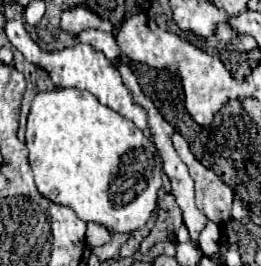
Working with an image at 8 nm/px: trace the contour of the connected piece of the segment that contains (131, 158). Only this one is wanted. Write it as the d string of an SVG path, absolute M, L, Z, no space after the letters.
M52 89L52 91L46 91L46 93L38 93L32 101L32 109L30 109L30 115L28 115L28 127L26 127L26 147L30 151L30 167L32 167L32 173L34 173L34 179L36 179L36 187L38 191L58 203L58 205L66 205L66 207L72 207L76 211L76 215L82 219L82 221L94 221L102 227L106 227L110 233L132 233L136 229L142 229L146 225L146 221L150 219L152 211L156 209L156 199L158 199L158 189L162 187L162 159L154 147L154 143L150 143L142 133L140 129L136 129L136 125L122 117L120 113L112 111L110 107L102 105L92 93L88 91L80 91L80 89Z

